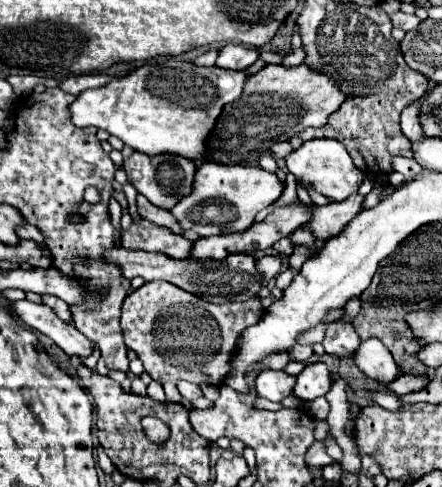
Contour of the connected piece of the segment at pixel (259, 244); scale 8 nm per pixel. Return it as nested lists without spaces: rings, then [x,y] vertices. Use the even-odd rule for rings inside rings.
[[[296,200],[296,202],[292,202],[292,204],[284,206],[284,208],[268,214],[266,220],[254,222],[244,232],[232,232],[232,234],[220,234],[220,236],[210,236],[210,238],[198,238],[196,242],[192,242],[188,260],[224,260],[230,254],[242,254],[242,252],[252,254],[256,250],[266,250],[274,242],[278,242],[282,236],[290,236],[306,220],[310,220],[310,214],[306,210],[306,204],[302,204],[300,200]]]

